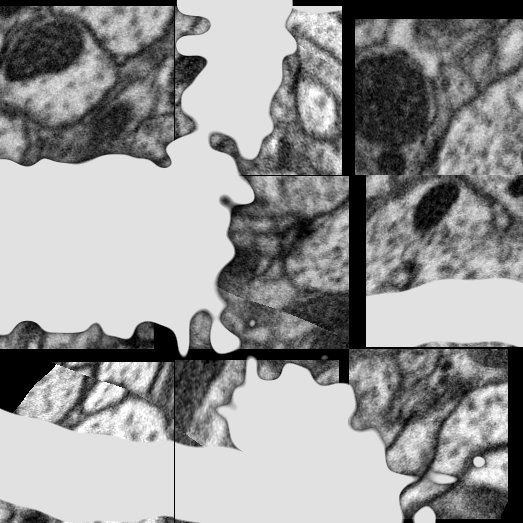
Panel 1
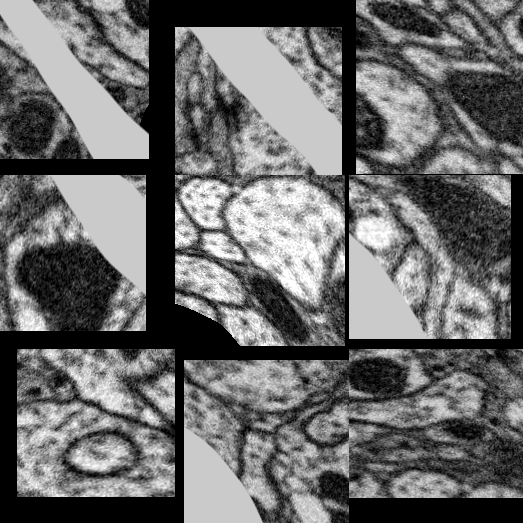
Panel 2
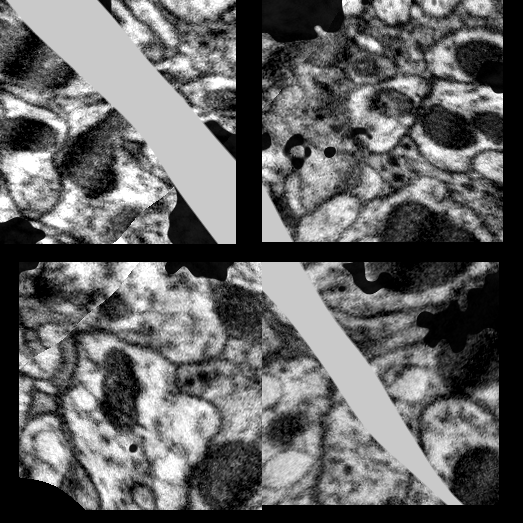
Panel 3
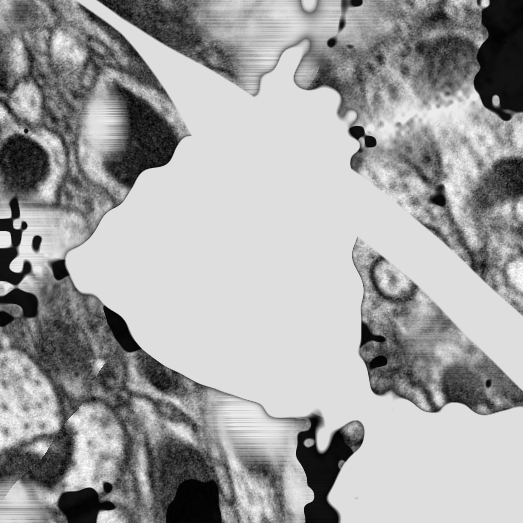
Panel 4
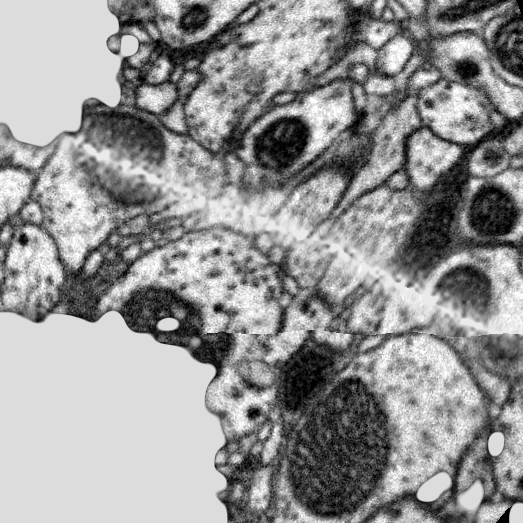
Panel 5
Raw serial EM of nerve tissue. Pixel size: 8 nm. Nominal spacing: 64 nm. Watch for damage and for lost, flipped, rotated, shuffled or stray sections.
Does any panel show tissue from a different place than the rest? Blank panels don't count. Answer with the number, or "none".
5

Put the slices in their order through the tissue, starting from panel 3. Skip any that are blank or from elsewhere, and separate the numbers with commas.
3, 4, 2, 1

